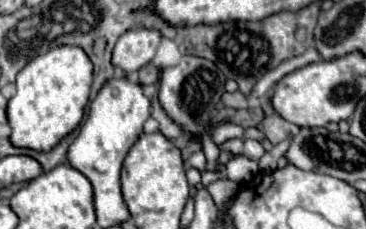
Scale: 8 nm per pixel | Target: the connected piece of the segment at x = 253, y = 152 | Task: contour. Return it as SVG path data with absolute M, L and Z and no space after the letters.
M246 139L246 141L244 141L244 155L246 155L248 159L258 161L258 159L264 155L264 147L262 147L258 141L254 141L254 139Z

